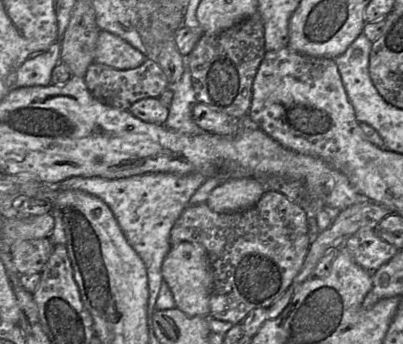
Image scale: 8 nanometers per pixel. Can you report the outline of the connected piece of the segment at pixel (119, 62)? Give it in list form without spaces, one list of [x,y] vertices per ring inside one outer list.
[[[100,31],[97,39],[94,62],[118,70],[133,69],[147,59],[129,43],[107,31]]]

